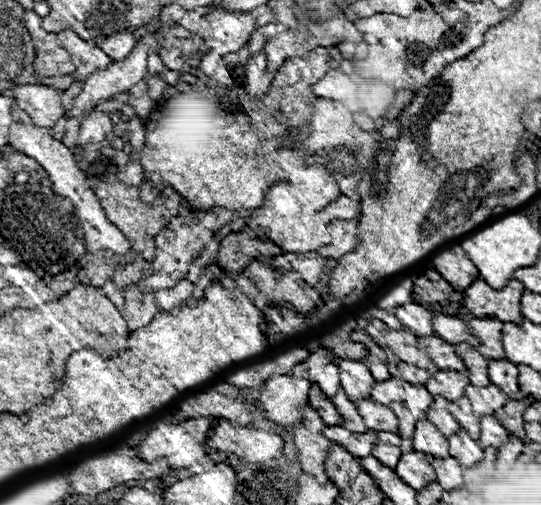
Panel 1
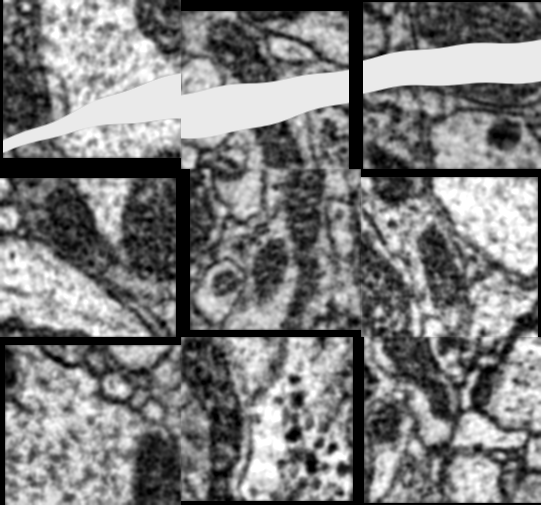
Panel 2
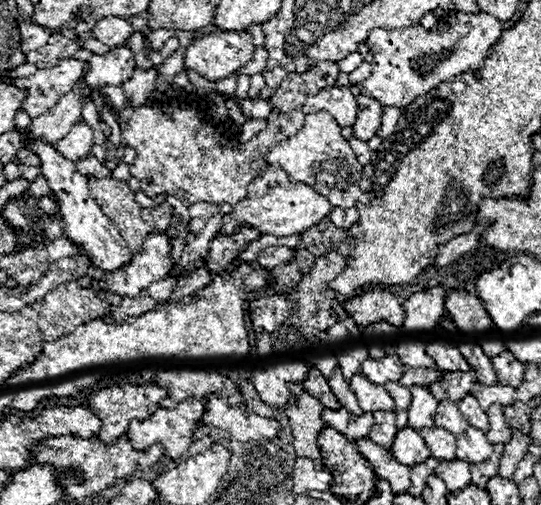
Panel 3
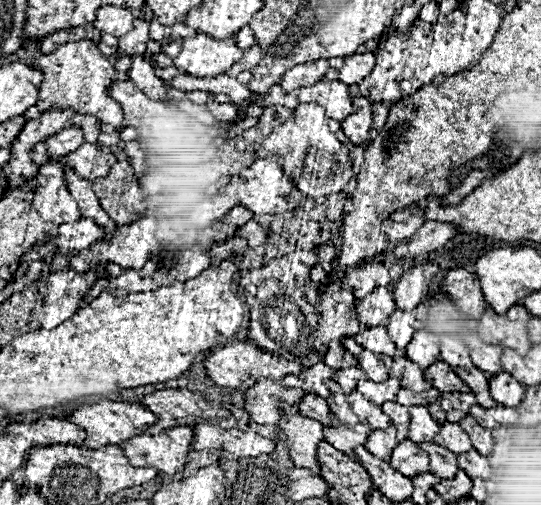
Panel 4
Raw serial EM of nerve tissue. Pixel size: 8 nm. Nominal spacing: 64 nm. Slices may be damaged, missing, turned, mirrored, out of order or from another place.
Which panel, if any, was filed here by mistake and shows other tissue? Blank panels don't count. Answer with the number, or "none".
2

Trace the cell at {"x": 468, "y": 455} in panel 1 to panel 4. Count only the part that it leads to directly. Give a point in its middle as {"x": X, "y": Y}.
{"x": 477, "y": 465}

